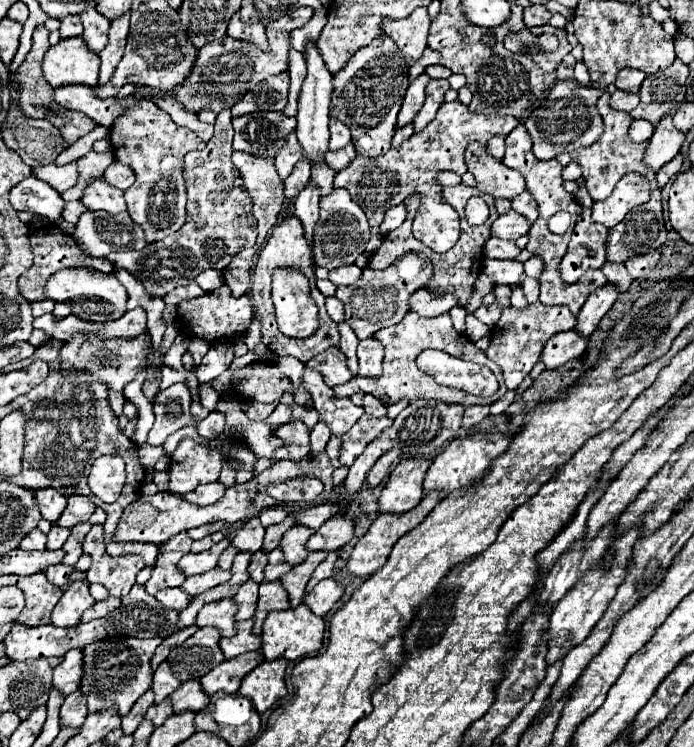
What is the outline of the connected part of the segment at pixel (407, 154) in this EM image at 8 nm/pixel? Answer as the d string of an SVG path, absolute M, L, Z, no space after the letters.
M459 99L443 103L437 111L437 117L419 133L409 137L401 147L391 147L381 157L363 157L357 155L343 171L335 175L335 187L349 191L351 199L365 211L369 225L377 227L383 221L383 215L389 207L399 205L407 195L419 193L421 207L415 217L415 237L423 241L437 253L449 251L459 239L459 215L455 209L441 199L443 187L435 183L437 173L453 171L465 173L467 165L463 161L465 147L471 141L487 143L495 135L509 135L519 125L517 117L507 115L479 115L471 113L467 105Z

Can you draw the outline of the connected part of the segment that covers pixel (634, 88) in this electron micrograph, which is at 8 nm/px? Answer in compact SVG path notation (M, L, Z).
M625 69L625 71L621 71L621 75L617 77L615 87L621 89L621 91L627 91L627 93L639 93L643 79L645 79L645 73L643 73L643 71Z

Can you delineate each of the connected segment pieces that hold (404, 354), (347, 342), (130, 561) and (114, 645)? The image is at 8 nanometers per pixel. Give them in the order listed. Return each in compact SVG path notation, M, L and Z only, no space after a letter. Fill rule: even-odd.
M409 313L409 315L407 315L403 321L401 321L401 323L393 325L393 327L385 327L385 329L377 331L373 337L381 341L381 345L383 345L385 350L385 356L382 365L383 372L381 377L379 377L379 379L365 379L365 377L355 377L355 379L351 379L349 383L343 383L341 387L335 387L335 389L333 389L337 397L351 397L353 393L361 391L361 393L371 393L371 395L375 395L377 399L385 399L389 405L391 405L391 403L395 403L395 401L399 401L399 399L409 399L409 401L413 401L413 399L437 399L437 401L445 401L445 403L461 403L461 405L465 405L465 407L467 407L470 405L489 406L494 401L496 401L496 394L501 397L501 395L505 395L505 391L507 391L507 387L505 387L505 383L503 383L501 369L497 367L497 364L491 363L491 361L487 359L487 355L485 355L483 351L479 351L479 349L473 345L473 341L469 341L465 335L459 335L459 333L455 331L455 327L453 327L453 323L451 323L451 317L449 317L447 313L445 313L445 315L441 315L441 317L433 318L419 317L417 313ZM423 349L441 349L441 351L445 351L445 353L449 353L449 355L453 355L453 357L459 357L459 359L473 361L473 363L489 367L491 371L497 375L497 381L499 381L499 391L497 391L491 397L482 398L479 396L467 394L465 391L461 391L461 389L443 387L443 385L439 385L439 383L433 383L431 375L427 375L425 371L421 371L421 369L417 367L417 363L415 363L417 355L419 355Z
M339 323L339 333L341 333L341 341L339 341L339 349L343 351L343 355L347 357L347 363L349 363L349 371L351 375L355 377L357 375L357 355L355 355L355 349L359 345L359 339L357 335L353 333L353 329L347 325L347 323Z
M103 525L91 527L83 541L83 553L91 555L91 567L87 571L87 581L89 583L101 583L109 591L109 595L113 595L113 597L127 595L135 583L137 573L145 567L145 561L141 559L141 555L121 555L121 557L107 555L105 545L103 545Z
M161 637L153 639L105 639L91 643L85 649L85 671L81 681L81 691L85 691L89 713L101 711L105 707L117 707L121 715L127 715L133 703L151 689L153 669L151 657L161 645Z

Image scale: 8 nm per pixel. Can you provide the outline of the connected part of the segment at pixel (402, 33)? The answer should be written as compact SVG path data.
M417 7L409 17L399 21L385 21L383 33L389 35L401 49L405 61L413 65L427 47L431 17L425 7Z

